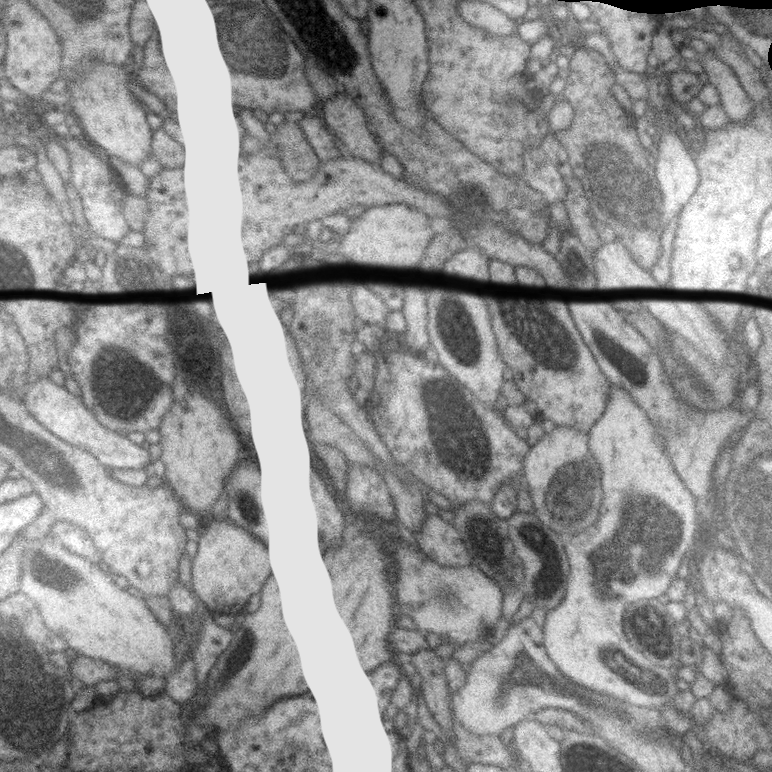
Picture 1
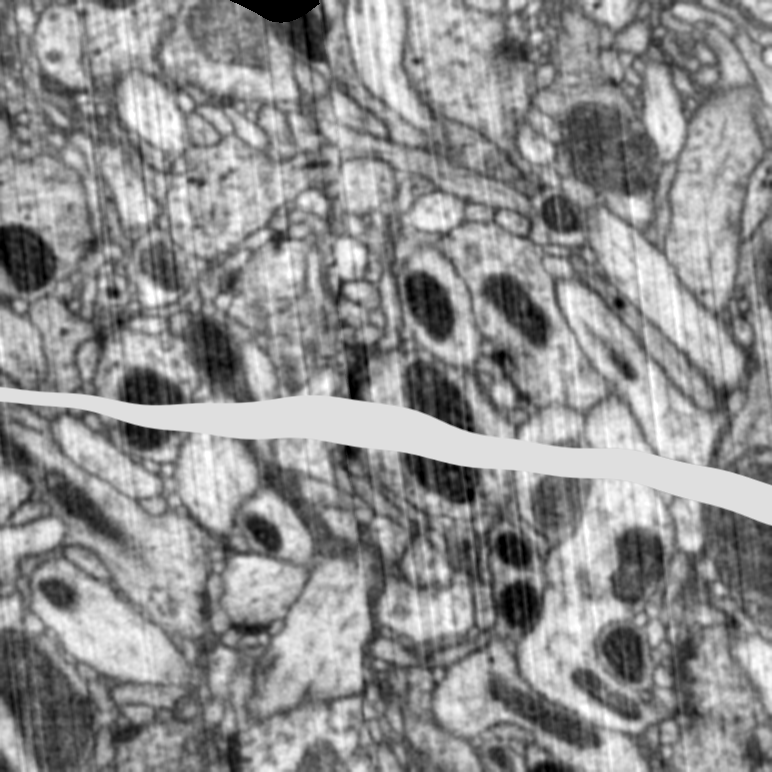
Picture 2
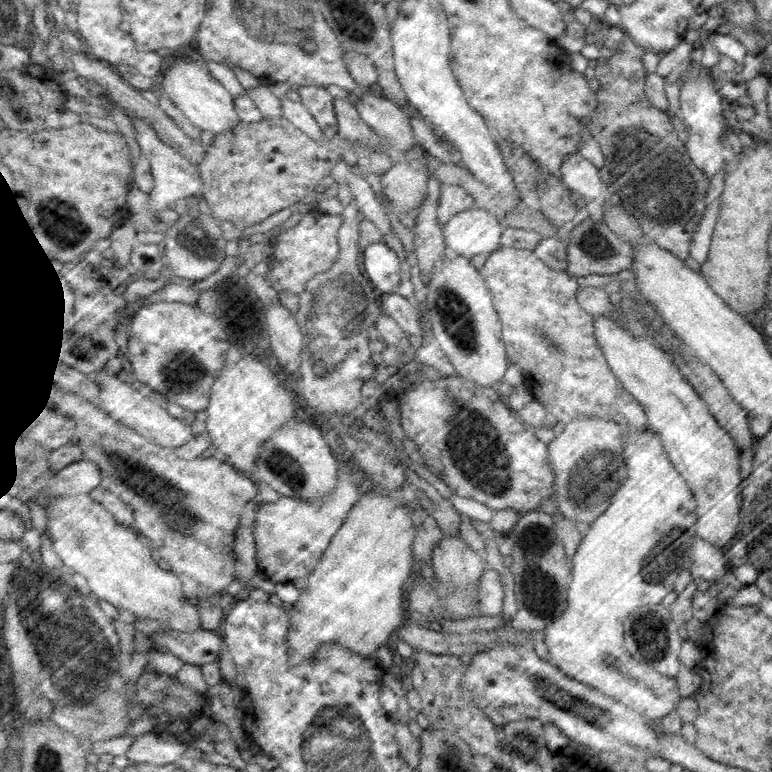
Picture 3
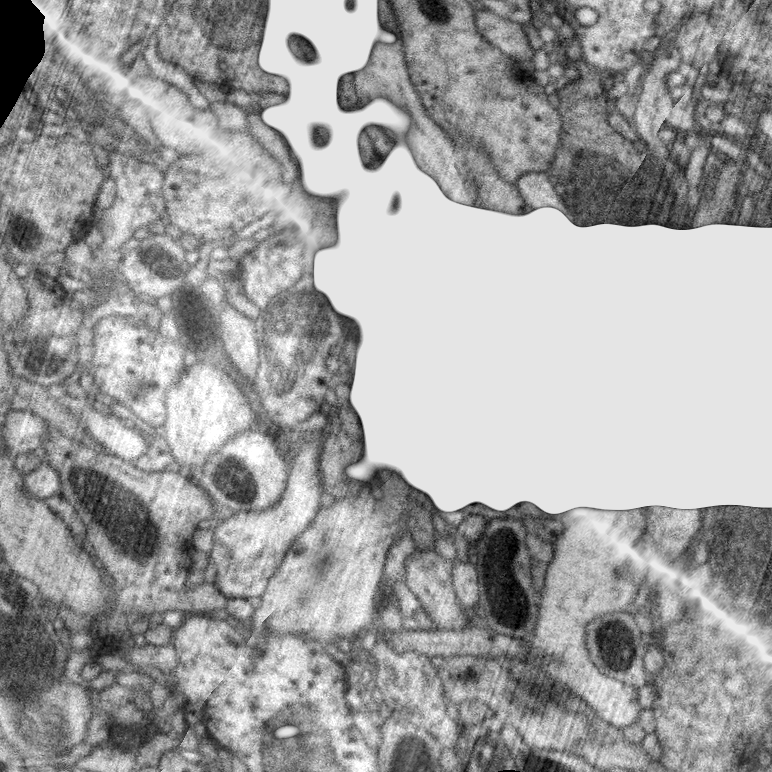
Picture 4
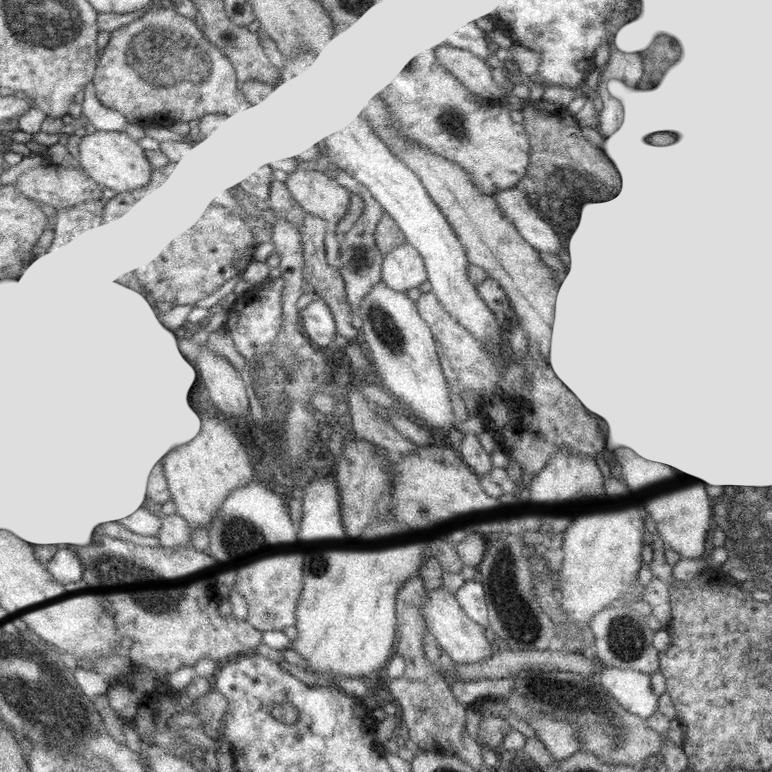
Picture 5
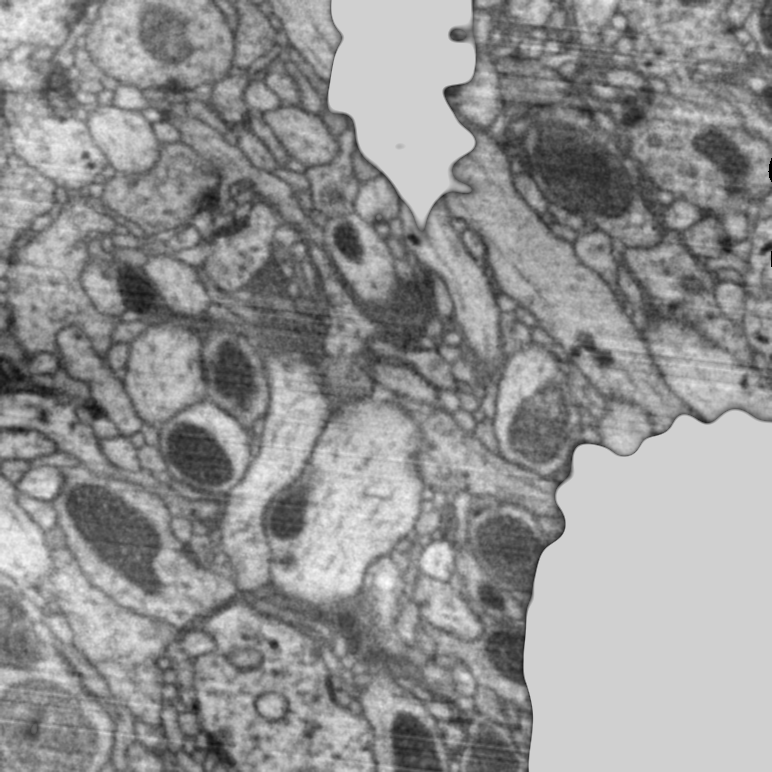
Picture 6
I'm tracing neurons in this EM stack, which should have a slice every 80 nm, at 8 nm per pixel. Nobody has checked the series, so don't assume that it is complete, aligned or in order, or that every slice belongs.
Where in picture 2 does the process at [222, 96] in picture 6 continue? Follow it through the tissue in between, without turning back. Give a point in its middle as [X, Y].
[284, 147]

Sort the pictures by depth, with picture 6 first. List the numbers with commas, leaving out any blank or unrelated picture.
6, 5, 4, 3, 2, 1

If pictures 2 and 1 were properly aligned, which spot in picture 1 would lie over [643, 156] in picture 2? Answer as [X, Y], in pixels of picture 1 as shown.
[656, 200]

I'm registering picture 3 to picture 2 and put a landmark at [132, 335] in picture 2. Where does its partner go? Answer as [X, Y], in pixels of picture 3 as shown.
[164, 302]

